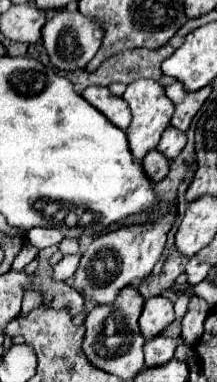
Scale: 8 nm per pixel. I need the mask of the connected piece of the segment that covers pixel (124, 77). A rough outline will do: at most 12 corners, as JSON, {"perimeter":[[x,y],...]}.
{"perimeter":[[172,45],[132,49],[104,61],[94,73],[58,71],[82,93],[90,85],[128,85],[140,77],[168,87],[176,79],[160,65]]}

